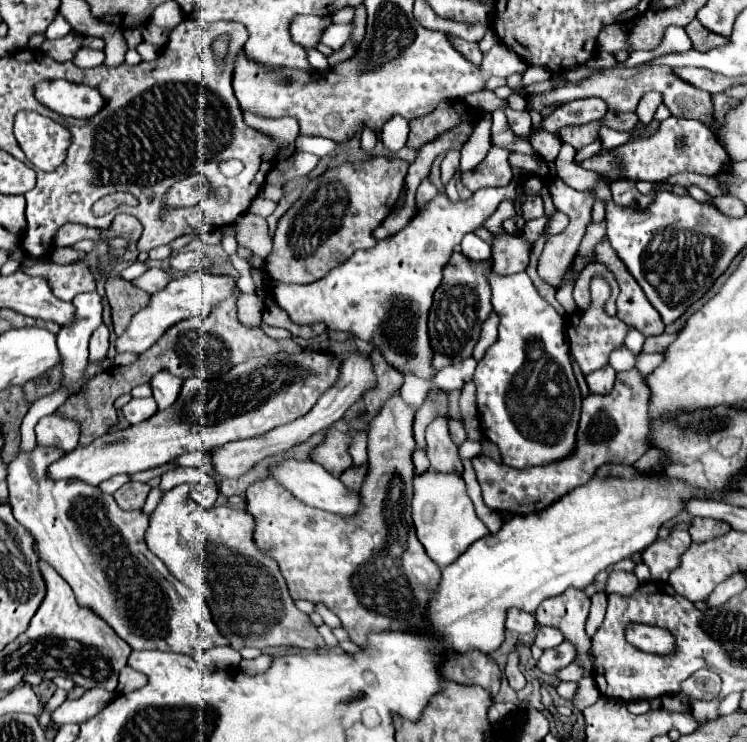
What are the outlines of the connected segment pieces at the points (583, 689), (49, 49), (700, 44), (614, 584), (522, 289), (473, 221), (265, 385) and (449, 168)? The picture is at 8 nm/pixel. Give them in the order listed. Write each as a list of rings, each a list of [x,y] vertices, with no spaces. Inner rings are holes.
[[[592,676],[583,677],[577,684],[578,688],[573,699],[573,704],[582,712],[585,708],[595,703],[601,694]]]
[[[66,34],[64,38],[58,40],[46,40],[40,50],[46,52],[48,56],[52,56],[58,62],[66,62],[72,60],[74,54],[80,48],[94,48],[94,50],[104,50],[104,40],[102,38],[94,38],[94,36],[78,36],[78,34]]]
[[[696,18],[685,27],[685,30],[692,41],[692,46],[698,52],[706,52],[706,50],[728,44],[728,37],[707,31]]]
[[[612,572],[608,578],[608,592],[620,592],[620,594],[632,594],[632,590],[636,590],[638,578],[632,572]]]
[[[492,268],[486,272],[492,288],[492,306],[500,316],[498,340],[478,362],[474,384],[478,396],[478,412],[484,434],[498,446],[502,462],[512,468],[542,466],[556,458],[566,458],[576,444],[576,426],[580,420],[582,396],[568,360],[568,336],[562,316],[536,292],[526,272],[500,276]]]
[[[516,180],[506,188],[478,190],[466,202],[450,202],[446,194],[438,194],[404,230],[392,238],[380,240],[370,250],[354,252],[320,282],[298,286],[270,280],[268,286],[276,302],[280,302],[294,322],[312,324],[324,320],[330,330],[344,330],[372,342],[382,350],[388,364],[398,366],[404,374],[414,372],[424,380],[432,380],[436,372],[430,366],[432,348],[428,346],[426,322],[432,294],[442,280],[442,268],[464,234],[478,230],[482,222],[496,212],[502,200],[516,200],[520,194],[522,184]]]
[[[302,350],[298,354],[280,352],[274,356],[250,358],[212,380],[200,380],[194,376],[186,378],[180,396],[170,408],[158,410],[152,418],[140,424],[106,432],[88,446],[78,446],[56,460],[50,466],[48,476],[52,480],[78,478],[98,486],[116,474],[136,474],[164,466],[186,452],[210,454],[228,442],[266,434],[268,430],[288,424],[312,410],[318,398],[336,384],[340,364],[342,362],[332,354]]]
[[[458,150],[446,152],[446,156],[442,160],[442,176],[452,178],[454,172],[456,172],[456,168],[458,168],[458,162],[460,162],[460,152]]]

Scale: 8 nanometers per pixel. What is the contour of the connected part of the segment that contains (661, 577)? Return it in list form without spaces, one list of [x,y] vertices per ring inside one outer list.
[[[672,530],[668,538],[658,538],[642,552],[642,560],[650,568],[650,576],[656,582],[666,582],[670,572],[680,564],[680,556],[690,546],[688,530]]]

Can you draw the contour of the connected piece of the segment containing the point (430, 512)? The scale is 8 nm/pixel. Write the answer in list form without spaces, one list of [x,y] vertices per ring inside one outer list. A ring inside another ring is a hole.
[[[424,474],[414,478],[414,500],[412,500],[412,518],[416,526],[418,540],[422,542],[426,554],[440,568],[454,562],[468,546],[484,536],[490,530],[476,516],[472,500],[466,494],[466,484],[462,478],[446,474]]]

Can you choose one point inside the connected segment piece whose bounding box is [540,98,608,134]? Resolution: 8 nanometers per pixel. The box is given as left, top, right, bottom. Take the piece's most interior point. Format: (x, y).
(583, 111)

